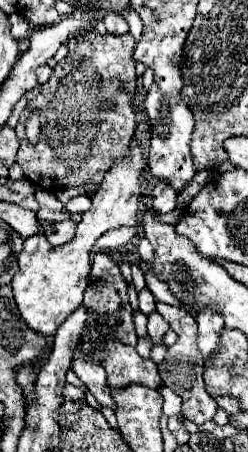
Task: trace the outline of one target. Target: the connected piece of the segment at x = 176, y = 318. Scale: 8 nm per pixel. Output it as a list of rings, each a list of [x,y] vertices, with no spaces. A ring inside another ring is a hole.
[[[157,303],[157,311],[165,319],[169,319],[171,329],[179,335],[177,343],[167,347],[163,363],[157,365],[161,381],[163,381],[165,387],[171,387],[183,399],[183,417],[187,417],[189,421],[193,421],[197,425],[203,425],[205,421],[213,419],[213,415],[217,411],[217,403],[205,391],[205,383],[203,383],[203,375],[201,375],[203,373],[203,359],[201,359],[201,353],[199,353],[199,347],[197,347],[197,321],[187,311],[175,309],[175,307],[165,305],[165,303]]]

